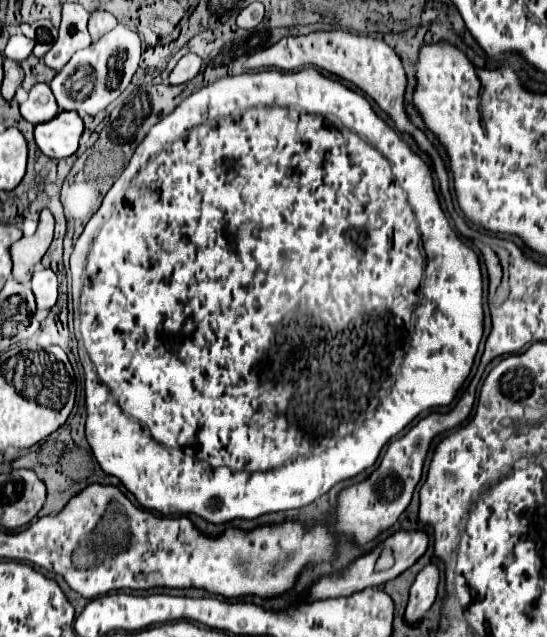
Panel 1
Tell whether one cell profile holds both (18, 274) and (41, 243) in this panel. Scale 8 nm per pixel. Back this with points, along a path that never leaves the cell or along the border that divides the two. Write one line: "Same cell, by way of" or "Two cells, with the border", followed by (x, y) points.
Same cell, by way of (23, 256)

